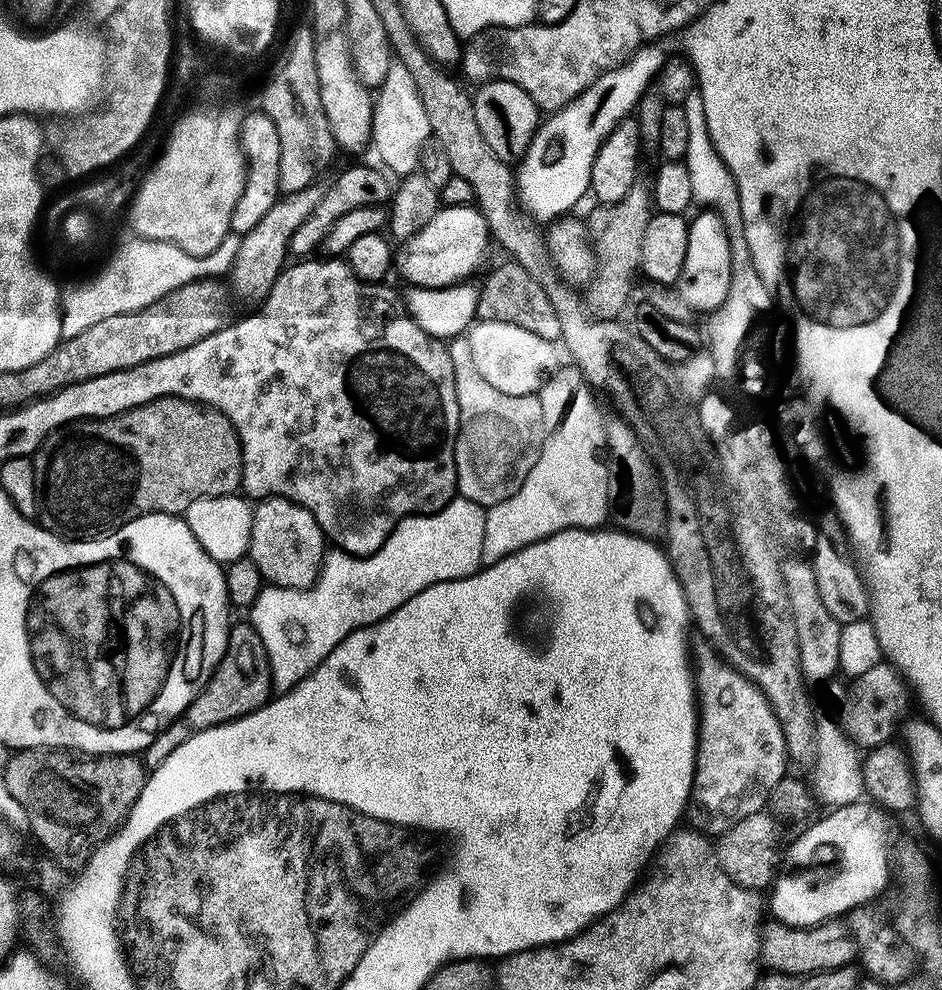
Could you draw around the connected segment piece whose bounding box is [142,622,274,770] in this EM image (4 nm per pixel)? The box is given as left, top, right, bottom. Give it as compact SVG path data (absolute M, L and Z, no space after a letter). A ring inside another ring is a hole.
M233 623L228 630L228 645L218 666L210 674L210 678L202 686L199 694L186 706L186 710L177 720L169 724L146 746L142 753L145 769L151 770L162 766L182 742L194 738L194 734L202 734L202 730L210 730L214 726L222 726L231 720L242 718L262 705L267 704L273 695L272 675L268 665L268 655L262 646L262 638L258 638L251 623Z

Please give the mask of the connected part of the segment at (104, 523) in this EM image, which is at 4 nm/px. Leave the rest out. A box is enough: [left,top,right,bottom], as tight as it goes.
[30,396,242,540]

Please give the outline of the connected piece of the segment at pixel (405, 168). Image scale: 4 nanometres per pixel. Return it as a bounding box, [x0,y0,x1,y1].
[371,62,429,178]

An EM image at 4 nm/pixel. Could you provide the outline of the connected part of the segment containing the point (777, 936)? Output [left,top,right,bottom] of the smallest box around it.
[762,919,854,974]

